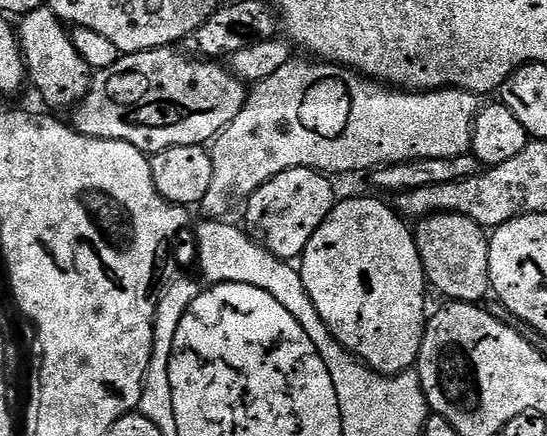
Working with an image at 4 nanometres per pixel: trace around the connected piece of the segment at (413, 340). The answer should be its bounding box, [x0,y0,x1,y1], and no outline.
[297,196,429,375]

